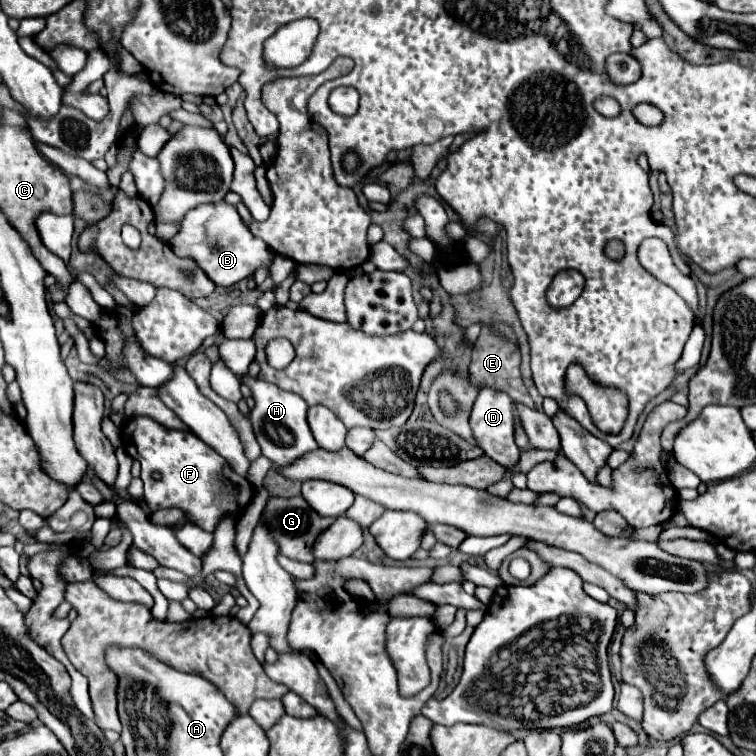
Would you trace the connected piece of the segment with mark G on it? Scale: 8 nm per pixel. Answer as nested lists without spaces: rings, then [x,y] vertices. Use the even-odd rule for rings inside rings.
[[[270,497],[264,511],[262,511],[262,521],[266,523],[272,539],[276,539],[280,553],[302,561],[302,563],[314,563],[314,555],[312,555],[312,543],[316,541],[316,537],[334,523],[332,517],[320,517],[302,497]]]

